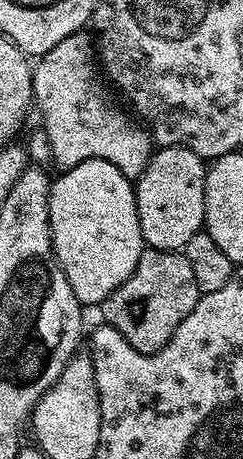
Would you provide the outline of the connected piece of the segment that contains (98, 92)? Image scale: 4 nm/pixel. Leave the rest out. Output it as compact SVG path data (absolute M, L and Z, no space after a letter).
M79 33L64 37L60 45L52 45L52 49L48 49L48 53L44 53L33 64L36 111L42 114L42 127L46 130L50 151L59 163L59 168L75 167L89 159L103 159L116 165L116 169L120 169L120 173L127 175L131 181L137 181L150 164L150 156L154 154L156 144L141 122L135 121L125 110L122 112L114 104L114 99L110 96L111 88L104 82L104 75L96 58L95 44L91 36L87 35Z

